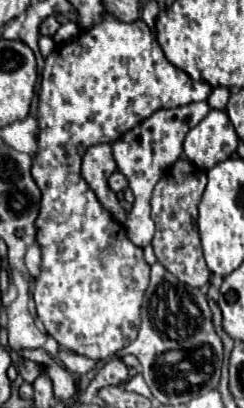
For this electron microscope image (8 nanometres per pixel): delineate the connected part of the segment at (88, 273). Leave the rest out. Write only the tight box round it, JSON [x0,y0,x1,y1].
[31,18,211,360]

